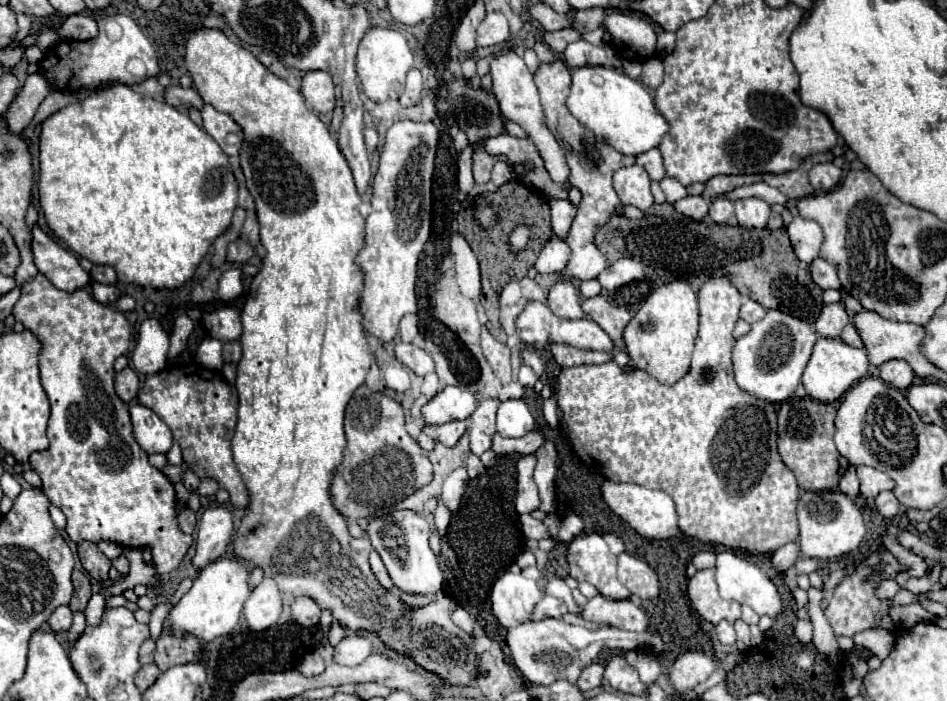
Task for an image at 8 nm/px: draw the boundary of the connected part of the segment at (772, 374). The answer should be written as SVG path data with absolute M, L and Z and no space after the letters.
M768 309L766 317L752 323L750 331L734 343L732 363L738 387L748 395L770 403L782 403L790 399L794 389L800 385L802 371L812 355L816 339L818 335L808 321L776 309Z

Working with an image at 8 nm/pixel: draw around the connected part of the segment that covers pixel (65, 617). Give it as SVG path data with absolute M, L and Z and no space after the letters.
M62 605L60 609L56 609L52 613L52 617L48 619L48 625L54 633L66 633L70 627L72 627L72 611L70 607Z

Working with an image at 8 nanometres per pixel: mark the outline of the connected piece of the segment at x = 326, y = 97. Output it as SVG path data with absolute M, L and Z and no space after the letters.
M308 71L302 77L302 95L316 113L326 115L334 109L334 83L328 71Z

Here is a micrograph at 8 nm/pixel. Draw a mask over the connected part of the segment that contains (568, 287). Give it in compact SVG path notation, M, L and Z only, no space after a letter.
M564 279L564 281L556 283L550 289L548 307L558 317L568 317L568 319L582 319L582 317L586 317L586 313L580 309L578 289L570 283L570 279Z

